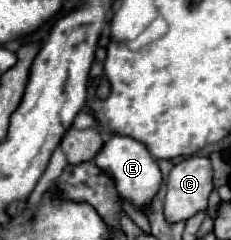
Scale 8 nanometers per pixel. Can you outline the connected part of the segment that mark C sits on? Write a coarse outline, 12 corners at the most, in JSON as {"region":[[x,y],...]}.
{"region":[[209,157],[169,173],[165,217],[177,223],[207,209]]}

